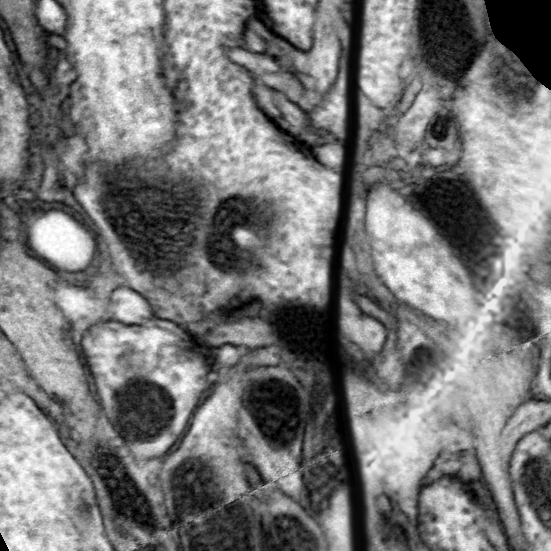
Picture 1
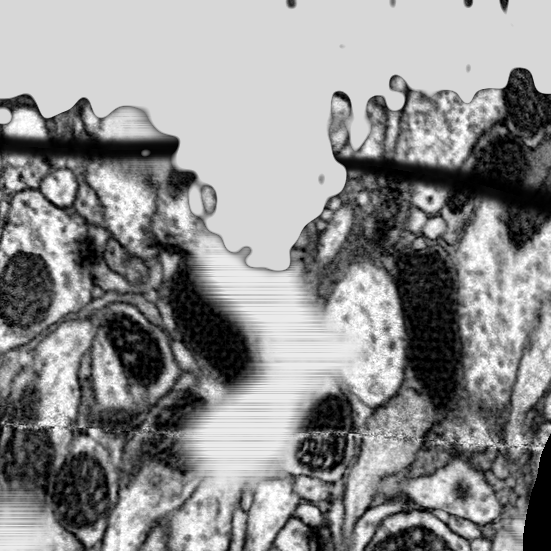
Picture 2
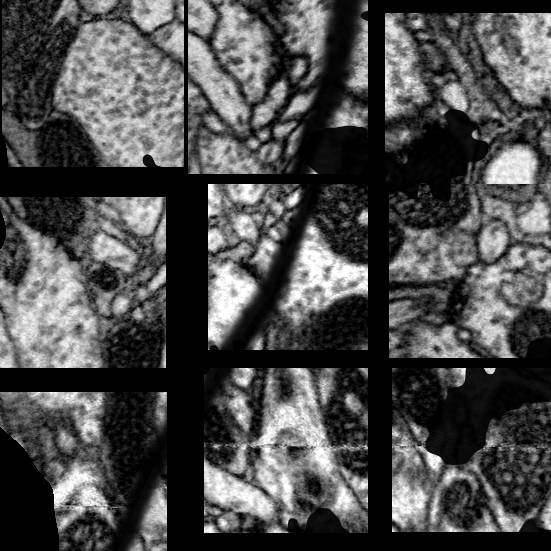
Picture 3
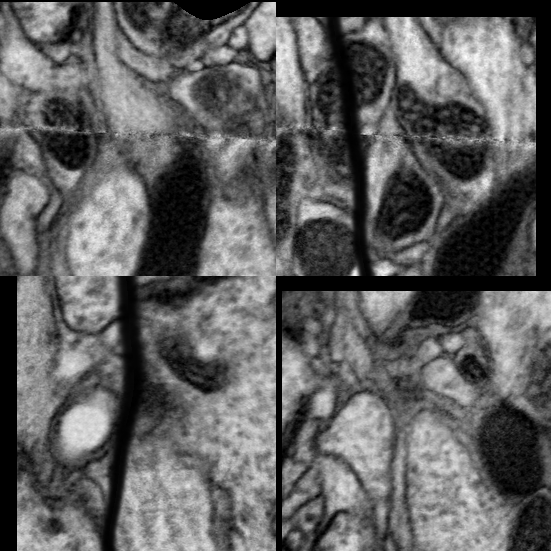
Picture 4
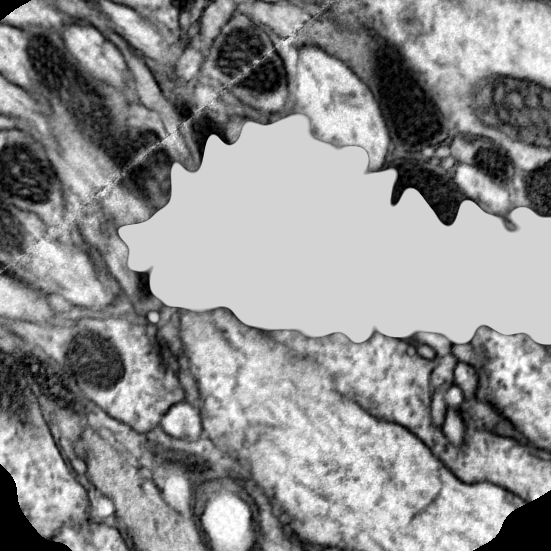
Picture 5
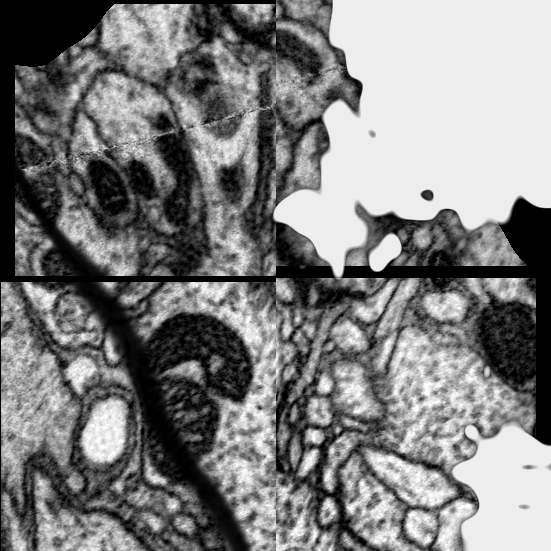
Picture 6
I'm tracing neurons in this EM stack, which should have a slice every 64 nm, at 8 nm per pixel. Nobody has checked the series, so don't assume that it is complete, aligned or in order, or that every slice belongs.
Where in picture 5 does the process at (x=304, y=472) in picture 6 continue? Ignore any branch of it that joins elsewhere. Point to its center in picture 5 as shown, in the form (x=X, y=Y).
(x=452, y=428)

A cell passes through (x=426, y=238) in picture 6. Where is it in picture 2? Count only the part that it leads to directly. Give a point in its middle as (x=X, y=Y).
(x=433, y=228)

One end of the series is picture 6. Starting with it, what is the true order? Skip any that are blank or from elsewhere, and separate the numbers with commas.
6, 3, 1, 4, 2, 5

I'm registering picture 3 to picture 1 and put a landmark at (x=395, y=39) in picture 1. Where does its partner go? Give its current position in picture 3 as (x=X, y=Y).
(x=122, y=145)

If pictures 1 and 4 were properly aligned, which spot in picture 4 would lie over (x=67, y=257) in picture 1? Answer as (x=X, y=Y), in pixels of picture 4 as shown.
(x=89, y=402)

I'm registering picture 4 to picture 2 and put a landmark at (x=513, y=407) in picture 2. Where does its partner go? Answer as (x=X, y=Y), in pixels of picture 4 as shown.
(x=263, y=175)

